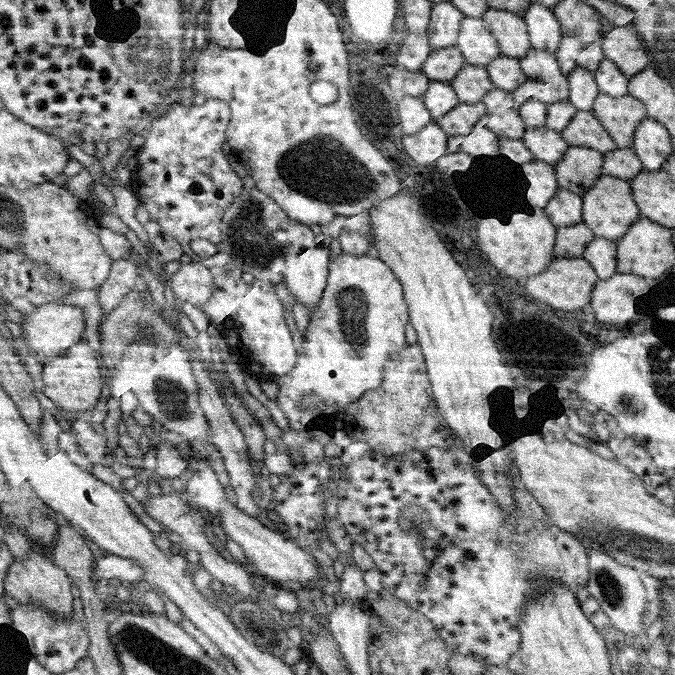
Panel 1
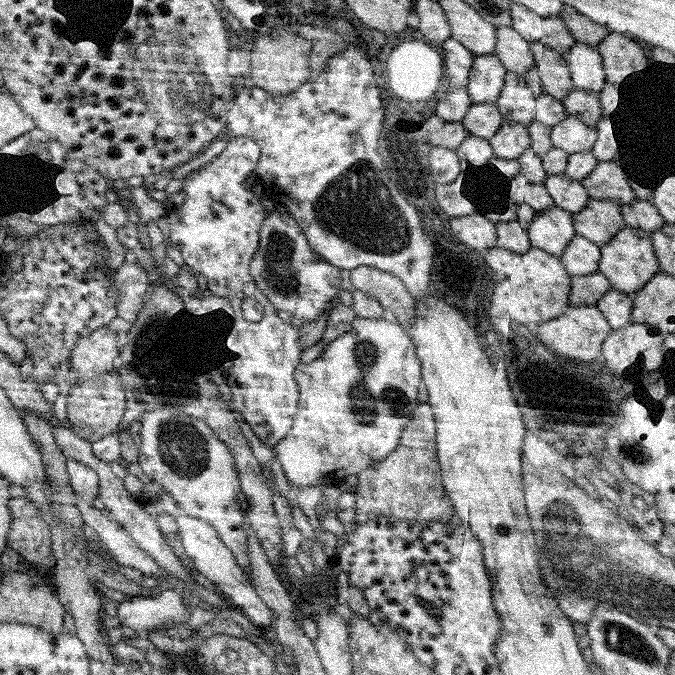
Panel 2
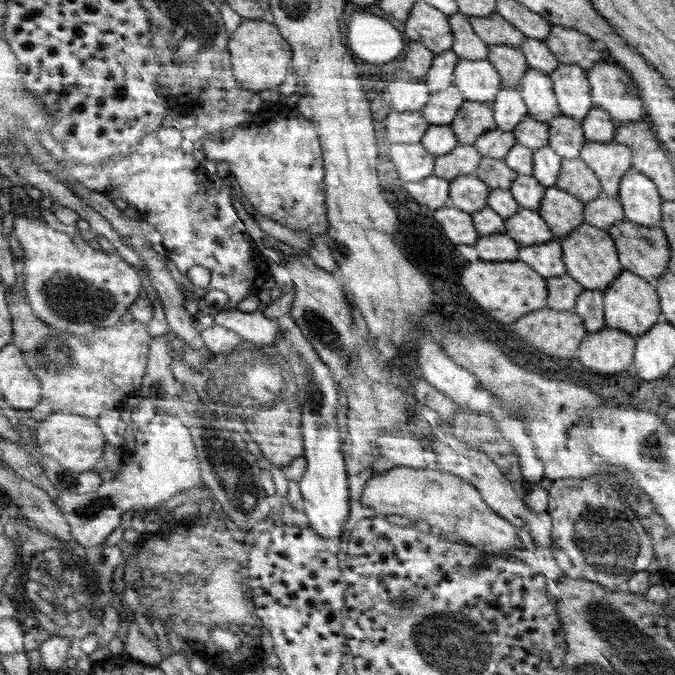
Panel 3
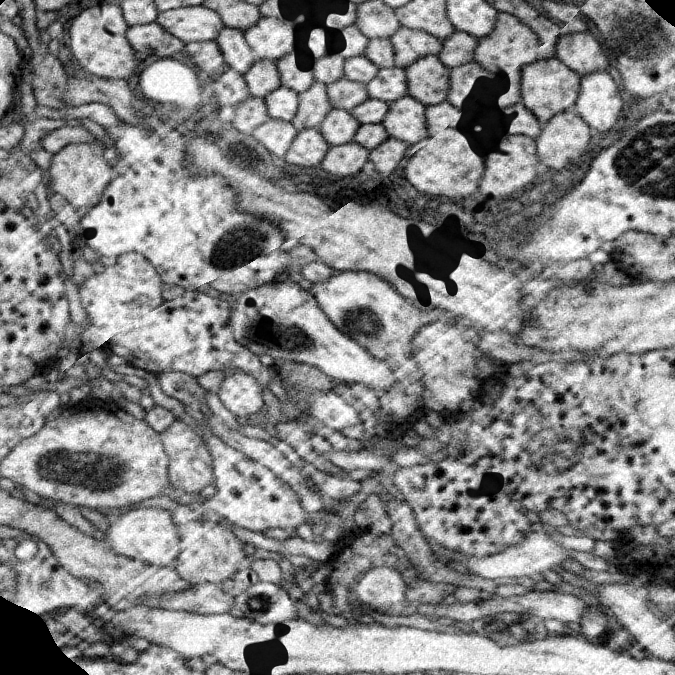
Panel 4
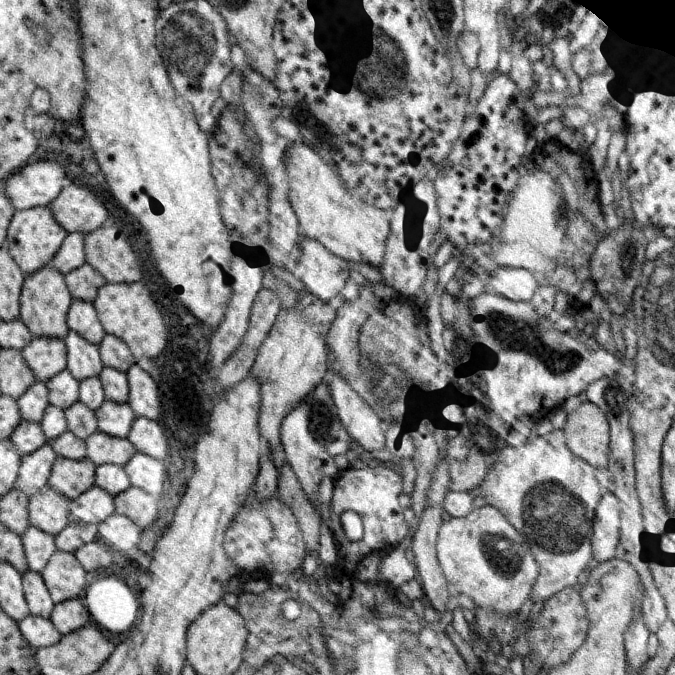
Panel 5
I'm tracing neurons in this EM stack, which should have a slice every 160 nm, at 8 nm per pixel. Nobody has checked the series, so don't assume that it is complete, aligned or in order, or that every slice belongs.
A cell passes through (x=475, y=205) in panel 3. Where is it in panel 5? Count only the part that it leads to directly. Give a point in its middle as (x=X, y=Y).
(x=112, y=419)

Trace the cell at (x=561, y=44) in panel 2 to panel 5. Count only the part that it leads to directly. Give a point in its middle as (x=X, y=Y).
(x=8, y=545)

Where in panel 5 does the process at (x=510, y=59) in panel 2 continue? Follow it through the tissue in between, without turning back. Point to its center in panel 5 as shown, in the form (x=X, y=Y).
(x=38, y=546)

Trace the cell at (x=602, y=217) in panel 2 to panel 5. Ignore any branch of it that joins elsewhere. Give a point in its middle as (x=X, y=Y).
(x=46, y=356)

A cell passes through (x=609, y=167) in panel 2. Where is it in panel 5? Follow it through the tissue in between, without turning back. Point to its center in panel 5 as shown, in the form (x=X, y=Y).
(x=14, y=377)

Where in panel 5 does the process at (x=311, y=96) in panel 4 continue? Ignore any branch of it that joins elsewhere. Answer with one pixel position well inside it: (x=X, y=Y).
(x=102, y=448)

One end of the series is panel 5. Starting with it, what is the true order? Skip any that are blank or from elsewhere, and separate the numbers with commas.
5, 3, 4, 1, 2

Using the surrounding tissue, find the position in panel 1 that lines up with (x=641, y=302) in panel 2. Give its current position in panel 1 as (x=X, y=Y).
(x=629, y=256)

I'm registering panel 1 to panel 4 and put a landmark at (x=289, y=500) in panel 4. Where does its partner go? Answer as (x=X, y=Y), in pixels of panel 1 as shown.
(x=176, y=385)

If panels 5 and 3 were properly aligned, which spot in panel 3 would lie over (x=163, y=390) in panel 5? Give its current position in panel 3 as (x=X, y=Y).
(x=439, y=237)

